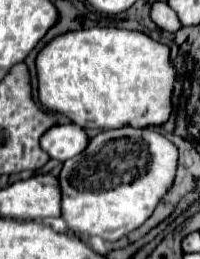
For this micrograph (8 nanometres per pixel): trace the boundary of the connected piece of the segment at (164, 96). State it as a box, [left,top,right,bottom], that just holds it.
[36,28,176,130]

